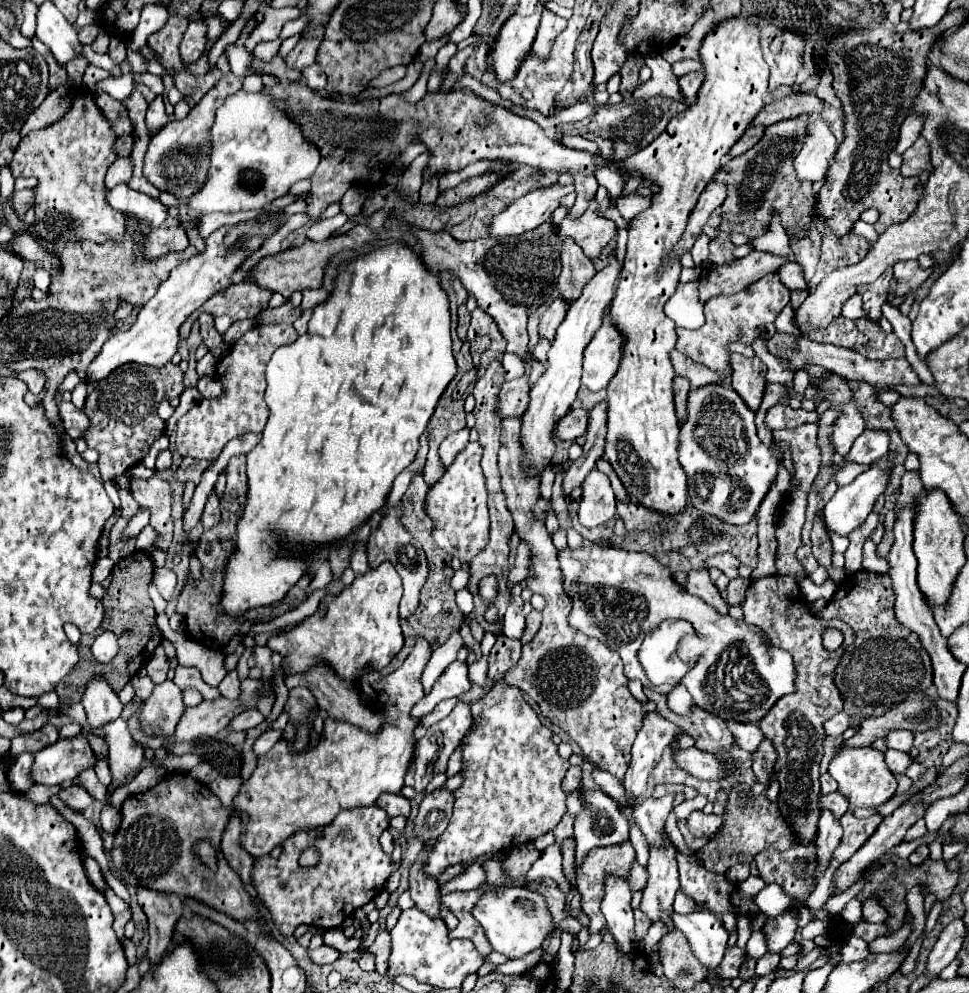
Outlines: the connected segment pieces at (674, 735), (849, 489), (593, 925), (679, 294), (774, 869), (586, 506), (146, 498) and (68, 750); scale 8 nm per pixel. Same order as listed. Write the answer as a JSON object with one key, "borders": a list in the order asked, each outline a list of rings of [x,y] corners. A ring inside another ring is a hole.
{"borders":[[[[656,711],[646,713],[642,721],[642,729],[636,735],[634,747],[632,747],[632,761],[624,777],[624,789],[628,799],[638,801],[648,789],[648,779],[660,761],[666,747],[672,743],[678,743],[680,735],[684,731],[676,727],[672,721],[664,719]]],[[[888,451],[880,459],[876,459],[870,465],[870,469],[860,473],[852,483],[848,483],[844,487],[838,487],[834,497],[824,507],[824,521],[826,521],[828,531],[834,531],[838,535],[848,535],[852,529],[856,529],[860,523],[866,521],[866,517],[872,513],[872,507],[874,507],[876,499],[880,495],[884,495],[886,489],[888,489],[888,483],[890,483],[890,477],[892,477],[892,469],[894,469],[894,459],[896,459],[896,453]]],[[[630,841],[622,845],[612,847],[596,847],[596,851],[590,851],[588,859],[578,871],[578,883],[576,887],[582,893],[582,911],[588,915],[590,925],[589,934],[600,933],[606,929],[606,919],[600,908],[604,895],[604,871],[612,871],[616,875],[628,875],[632,865],[636,861],[636,851],[630,845]]],[[[699,281],[679,283],[676,293],[666,303],[668,317],[684,329],[698,329],[704,325],[702,301],[698,297]]],[[[792,847],[788,851],[760,851],[754,857],[760,877],[778,883],[792,899],[806,899],[812,891],[812,871],[816,853],[812,847]]],[[[592,469],[580,487],[582,487],[582,497],[578,509],[579,522],[584,527],[596,527],[612,519],[616,497],[608,481],[608,475],[604,475],[598,469]]],[[[158,477],[150,479],[134,479],[130,485],[130,491],[134,499],[140,503],[140,507],[150,509],[150,525],[162,535],[162,541],[158,547],[162,551],[168,551],[170,539],[172,539],[172,517],[170,517],[170,499],[172,491],[168,481],[162,481]]],[[[84,735],[72,739],[58,739],[54,745],[44,747],[34,755],[32,779],[34,783],[44,785],[62,785],[72,783],[72,779],[96,765],[100,757],[90,749]]]]}

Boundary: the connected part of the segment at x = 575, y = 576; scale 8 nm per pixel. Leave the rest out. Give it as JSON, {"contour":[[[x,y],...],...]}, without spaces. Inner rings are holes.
{"contour":[[[602,539],[584,543],[578,549],[560,549],[558,561],[564,575],[564,591],[572,601],[568,623],[584,635],[596,637],[612,651],[618,651],[624,663],[624,675],[629,680],[638,679],[644,687],[651,686],[636,659],[644,635],[664,619],[688,619],[698,635],[684,637],[678,645],[678,655],[694,665],[686,673],[684,685],[700,709],[724,721],[758,721],[776,699],[794,691],[796,673],[787,651],[768,645],[762,629],[734,621],[730,615],[720,615],[704,599],[680,589],[668,567],[654,555],[624,551]],[[722,625],[732,627],[722,629]]]}

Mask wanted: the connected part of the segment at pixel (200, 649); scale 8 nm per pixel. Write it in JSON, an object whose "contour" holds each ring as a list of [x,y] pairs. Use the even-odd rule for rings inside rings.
{"contour":[[[160,615],[158,617],[158,627],[162,631],[164,637],[168,637],[170,641],[174,641],[176,645],[176,659],[180,665],[184,667],[198,667],[204,681],[210,683],[211,686],[218,686],[218,683],[222,681],[222,677],[226,675],[224,671],[224,665],[222,661],[225,659],[225,655],[210,649],[210,647],[204,647],[196,641],[190,641],[188,637],[176,633],[170,629],[168,625],[168,617],[166,615]]]}

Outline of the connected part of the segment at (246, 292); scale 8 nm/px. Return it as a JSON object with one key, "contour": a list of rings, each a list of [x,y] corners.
{"contour":[[[246,279],[228,287],[228,291],[208,299],[208,303],[204,303],[204,311],[210,315],[230,315],[232,321],[254,319],[268,309],[270,295],[272,291],[264,291],[256,287],[252,279]]]}

